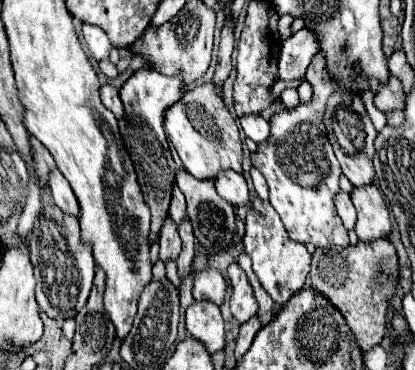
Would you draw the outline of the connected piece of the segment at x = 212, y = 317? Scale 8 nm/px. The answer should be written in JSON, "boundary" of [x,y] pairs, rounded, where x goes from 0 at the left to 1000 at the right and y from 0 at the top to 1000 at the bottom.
{"boundary":[[[475,814],[451,830],[451,895],[470,911],[494,922],[504,954],[537,943],[542,932],[542,884],[528,824],[508,814]]]}

